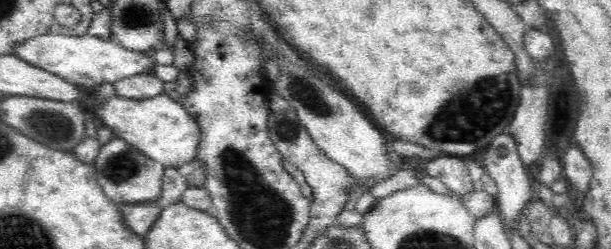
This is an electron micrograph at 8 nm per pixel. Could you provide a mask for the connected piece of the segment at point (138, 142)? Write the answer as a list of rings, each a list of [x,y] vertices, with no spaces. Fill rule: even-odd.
[[[163,93],[149,99],[133,100],[119,97],[117,94],[105,101],[100,101],[97,113],[103,120],[104,125],[109,127],[117,138],[126,140],[126,142],[141,151],[146,157],[162,163],[167,167],[181,167],[185,163],[194,161],[197,158],[197,149],[201,141],[201,128],[197,120],[185,108],[182,102],[178,102],[173,94]]]

